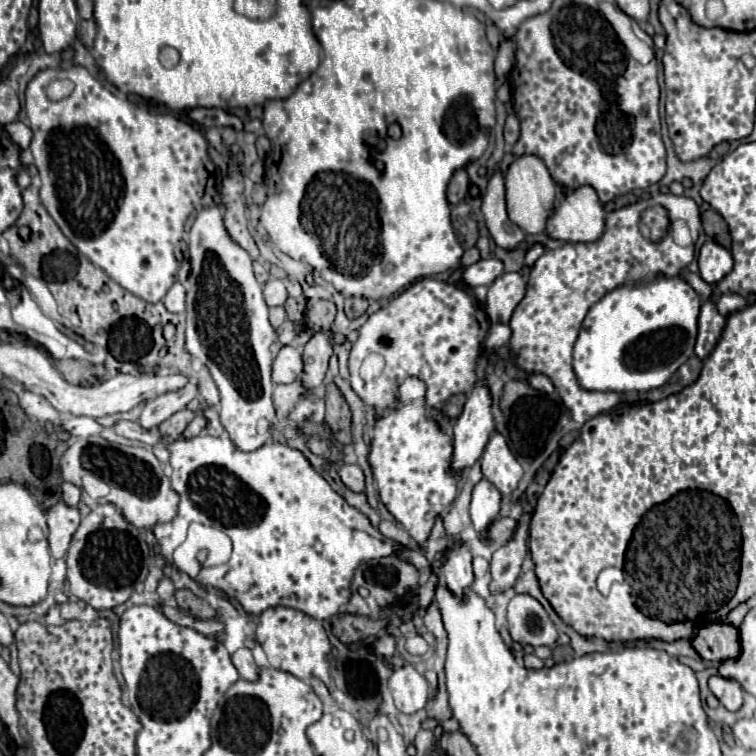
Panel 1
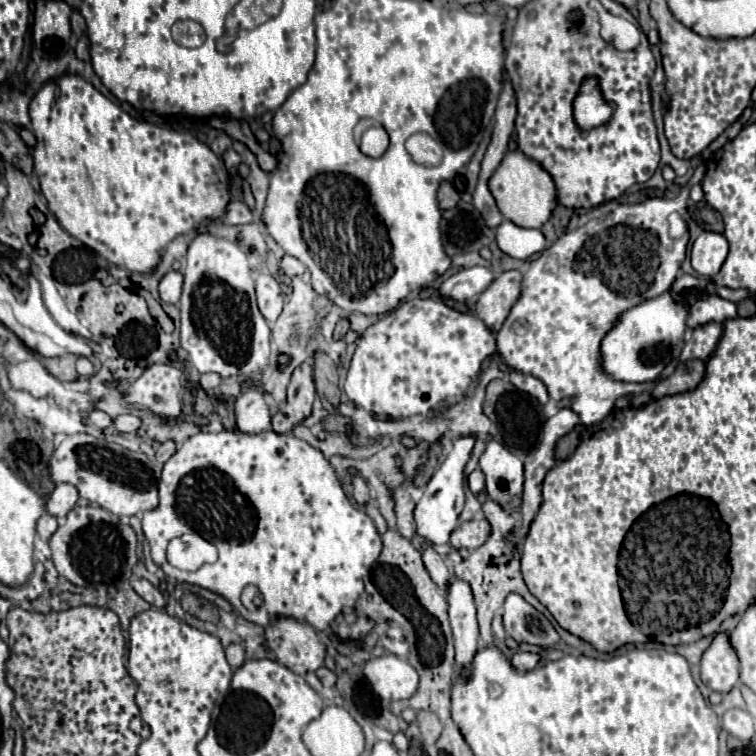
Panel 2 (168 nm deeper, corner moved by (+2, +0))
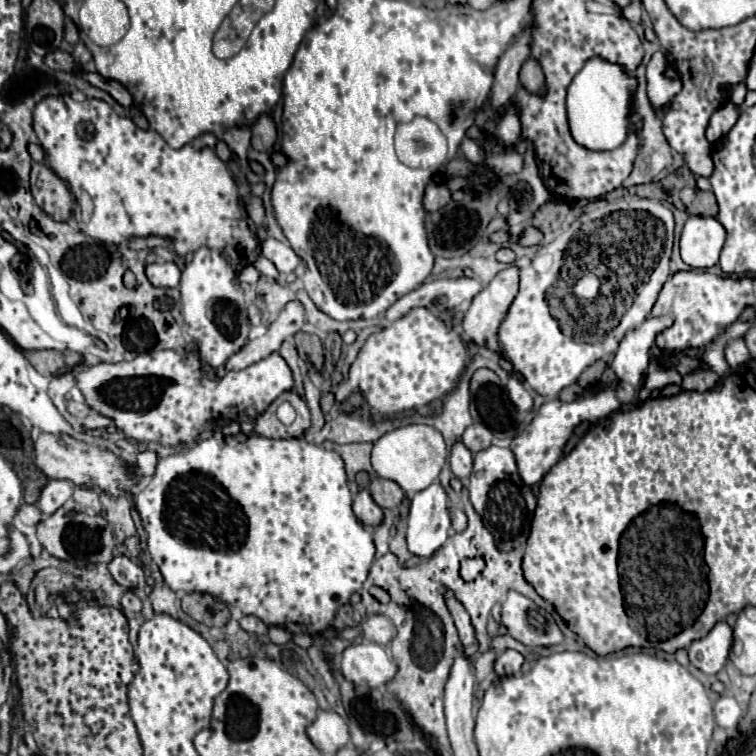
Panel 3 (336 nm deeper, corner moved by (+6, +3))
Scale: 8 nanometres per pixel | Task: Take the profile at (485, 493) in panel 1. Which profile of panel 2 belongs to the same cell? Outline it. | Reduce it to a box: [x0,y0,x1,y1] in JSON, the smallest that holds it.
[467,469,485,495]

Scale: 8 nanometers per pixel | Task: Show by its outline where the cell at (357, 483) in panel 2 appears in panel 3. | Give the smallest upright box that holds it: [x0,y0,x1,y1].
[353,490,383,528]

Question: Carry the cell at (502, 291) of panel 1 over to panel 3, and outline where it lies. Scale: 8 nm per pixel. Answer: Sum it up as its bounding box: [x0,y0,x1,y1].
[463,268,519,354]

